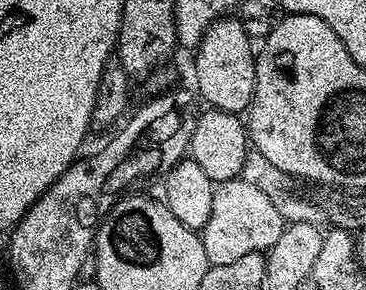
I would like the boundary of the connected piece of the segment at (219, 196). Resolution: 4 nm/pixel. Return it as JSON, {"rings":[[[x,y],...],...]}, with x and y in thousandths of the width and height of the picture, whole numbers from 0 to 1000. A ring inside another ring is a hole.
{"rings":[[[658,614],[590,634],[579,652],[585,710],[574,710],[574,752],[552,790],[546,831],[563,862],[571,914],[617,917],[617,903],[650,903],[672,876],[721,876],[770,821],[781,769],[743,679]]]}

